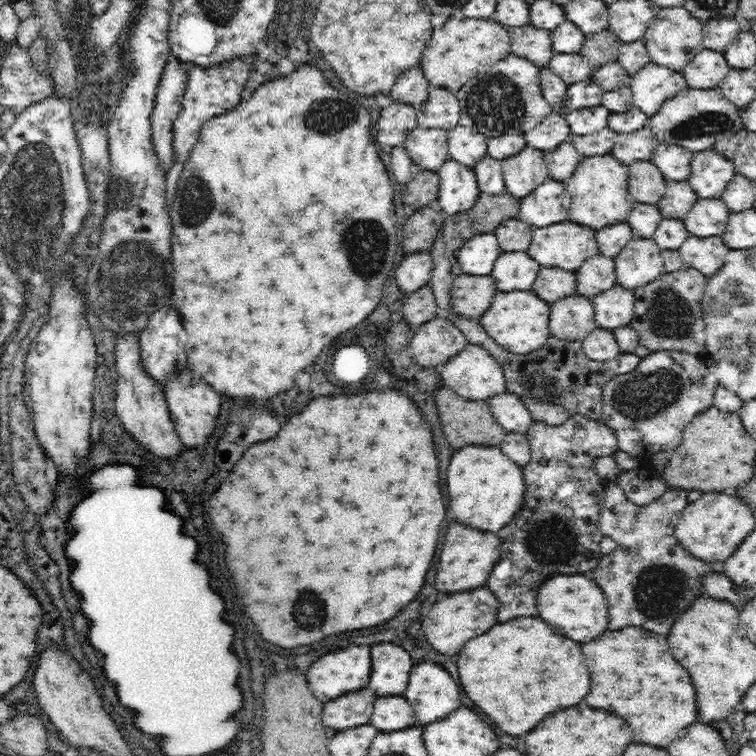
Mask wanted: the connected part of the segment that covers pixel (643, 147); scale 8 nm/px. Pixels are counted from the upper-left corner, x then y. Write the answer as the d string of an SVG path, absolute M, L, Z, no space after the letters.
M646 124L633 133L619 133L610 154L624 165L651 161L651 156L660 142L662 141L651 125Z

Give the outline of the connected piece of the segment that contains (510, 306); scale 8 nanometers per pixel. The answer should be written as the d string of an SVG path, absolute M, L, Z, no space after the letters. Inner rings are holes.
M532 290L520 292L498 291L494 300L492 300L492 306L482 316L482 326L486 328L488 336L492 336L492 339L498 342L498 345L502 348L523 355L538 350L547 343L550 336L548 314L550 314L548 303Z

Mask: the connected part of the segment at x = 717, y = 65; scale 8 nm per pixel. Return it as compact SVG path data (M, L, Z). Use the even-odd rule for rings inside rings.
M705 48L698 52L682 69L689 88L710 90L719 87L721 80L728 74L728 67L724 53Z

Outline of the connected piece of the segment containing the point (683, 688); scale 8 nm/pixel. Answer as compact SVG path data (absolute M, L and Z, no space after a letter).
M644 628L608 630L598 640L582 644L582 654L590 672L590 692L586 696L586 702L592 708L604 708L618 716L624 716L632 730L640 730L640 734L634 734L634 742L668 748L668 744L678 738L682 728L688 728L698 720L694 686L686 668L680 666L680 662L672 656L666 636L646 632Z

